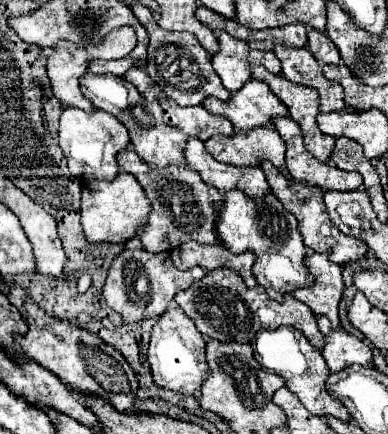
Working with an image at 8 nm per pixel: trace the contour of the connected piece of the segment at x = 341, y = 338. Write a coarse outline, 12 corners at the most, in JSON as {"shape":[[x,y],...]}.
{"shape":[[326,316],[318,328],[326,338],[322,356],[332,372],[350,364],[372,366],[360,338],[334,330]]}

